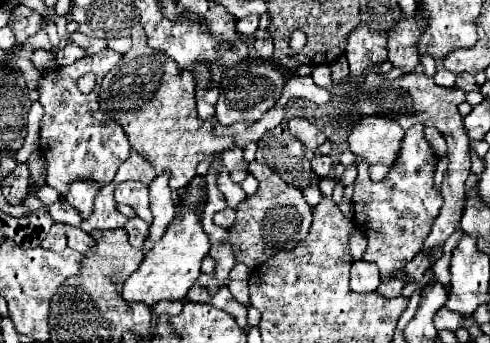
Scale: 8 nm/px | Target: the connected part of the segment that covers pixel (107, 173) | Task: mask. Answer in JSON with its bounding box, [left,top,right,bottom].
[39,50,131,196]

